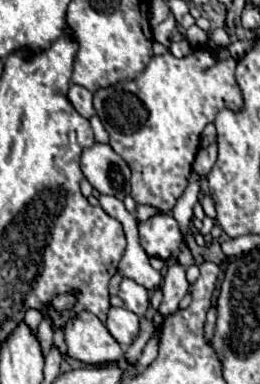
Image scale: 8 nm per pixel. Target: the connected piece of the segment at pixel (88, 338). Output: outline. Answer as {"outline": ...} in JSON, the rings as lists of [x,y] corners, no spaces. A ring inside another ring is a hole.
{"outline":[[[79,312],[65,322],[67,356],[85,364],[105,364],[123,358],[123,350],[101,320],[91,312]]]}

